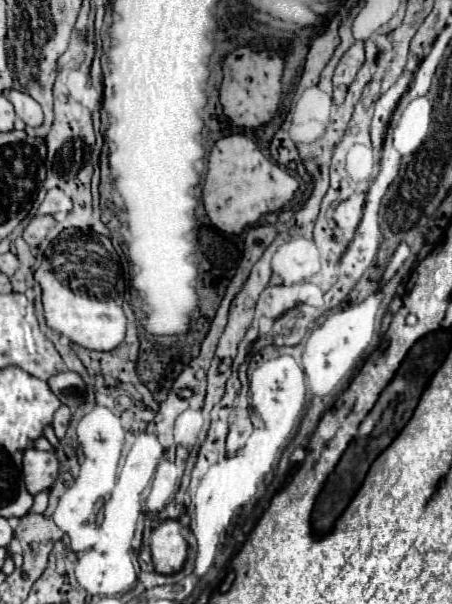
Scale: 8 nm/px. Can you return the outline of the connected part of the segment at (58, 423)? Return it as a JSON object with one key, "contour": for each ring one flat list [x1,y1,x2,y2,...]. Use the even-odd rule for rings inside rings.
{"contour":[[61,405,55,415,53,415,53,429,55,429,55,435,57,439,63,439,65,437,65,431,67,431,67,425,69,425,69,419,71,419,71,409,67,405]]}

